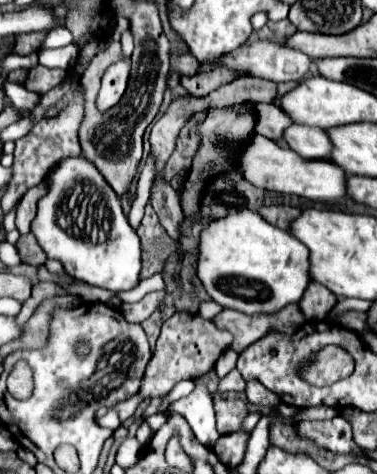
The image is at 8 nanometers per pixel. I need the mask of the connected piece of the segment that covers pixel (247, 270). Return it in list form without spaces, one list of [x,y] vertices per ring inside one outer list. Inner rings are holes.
[[[239,210],[229,214],[227,218],[219,218],[211,222],[201,232],[199,246],[199,266],[197,276],[205,286],[207,294],[221,306],[239,310],[243,314],[277,314],[281,308],[289,304],[297,304],[309,284],[309,250],[301,244],[291,232],[279,230],[269,224],[259,212]]]

